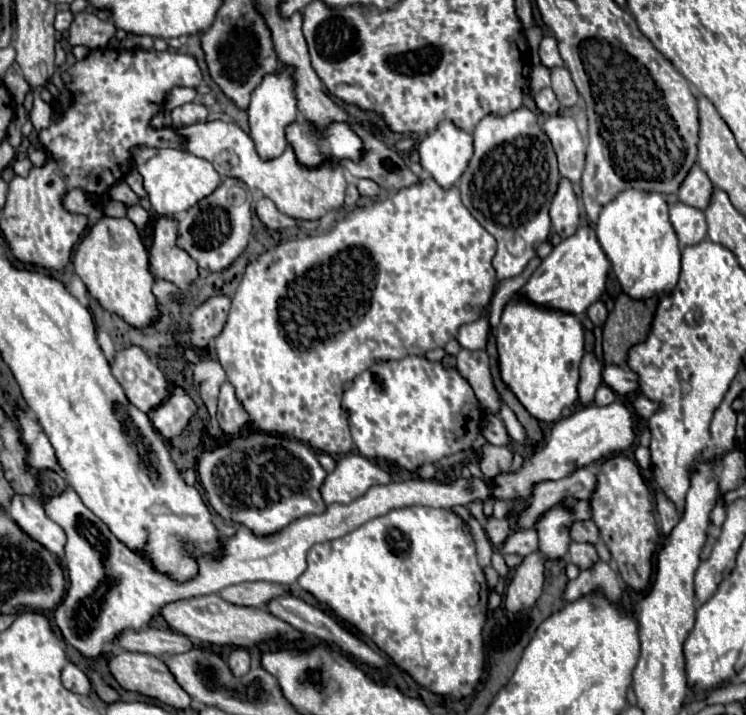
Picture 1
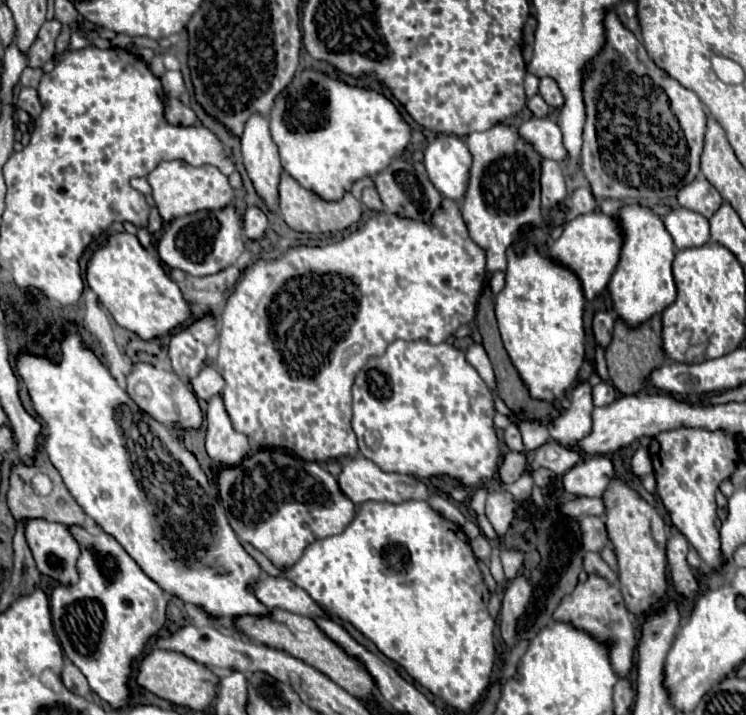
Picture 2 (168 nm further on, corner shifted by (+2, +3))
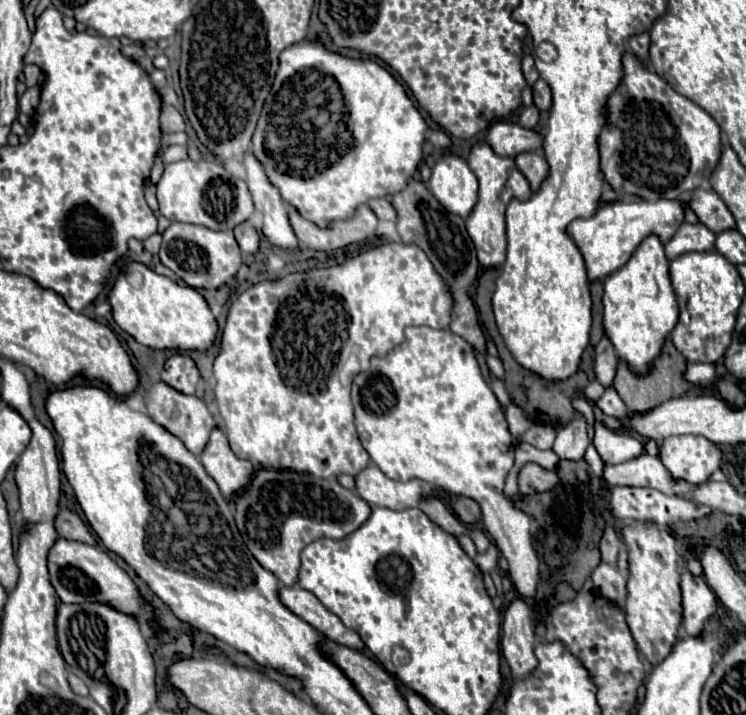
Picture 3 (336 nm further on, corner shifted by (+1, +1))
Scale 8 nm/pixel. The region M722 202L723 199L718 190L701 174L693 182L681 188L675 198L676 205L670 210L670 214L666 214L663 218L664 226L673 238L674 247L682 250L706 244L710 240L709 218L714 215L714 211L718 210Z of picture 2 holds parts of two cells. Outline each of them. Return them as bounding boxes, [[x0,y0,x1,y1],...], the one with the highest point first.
[[675,174,723,219],[663,205,710,249]]

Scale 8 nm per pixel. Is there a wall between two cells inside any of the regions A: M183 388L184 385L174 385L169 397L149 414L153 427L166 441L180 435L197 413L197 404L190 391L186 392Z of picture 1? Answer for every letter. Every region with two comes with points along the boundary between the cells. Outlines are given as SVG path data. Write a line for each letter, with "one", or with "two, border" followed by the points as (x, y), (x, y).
A: one

